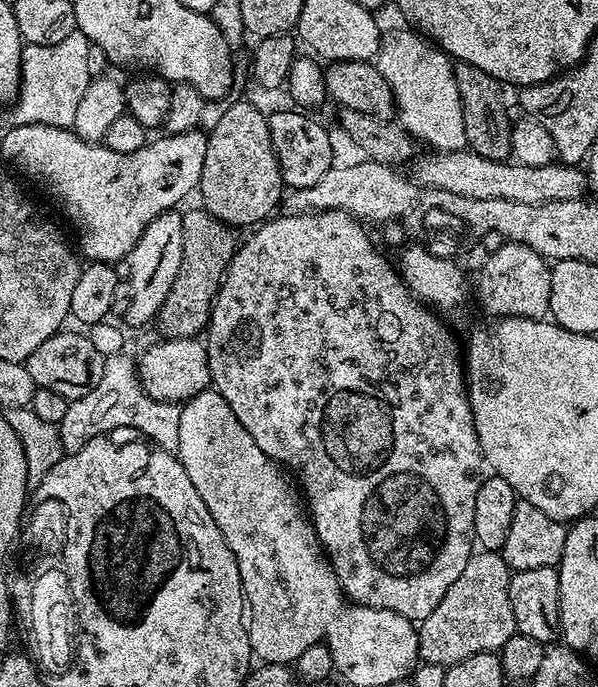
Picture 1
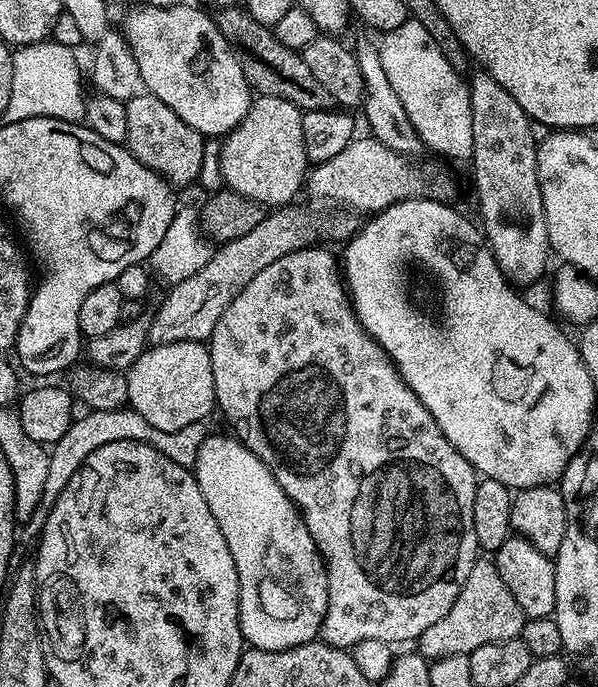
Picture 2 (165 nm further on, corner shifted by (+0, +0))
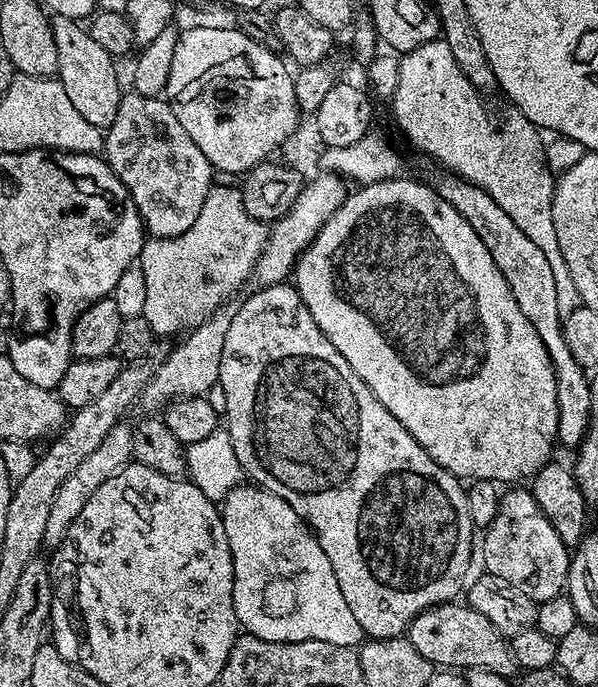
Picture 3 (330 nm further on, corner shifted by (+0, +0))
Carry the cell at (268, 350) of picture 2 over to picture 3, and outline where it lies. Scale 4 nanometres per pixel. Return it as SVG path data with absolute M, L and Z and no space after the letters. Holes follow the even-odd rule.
M285 282L263 288L249 294L246 302L242 302L242 310L234 314L234 322L230 322L226 342L222 345L218 392L224 395L222 412L223 415L224 412L228 415L226 427L230 434L230 442L234 442L234 454L238 454L238 462L244 468L245 477L251 483L290 502L294 514L301 516L304 523L311 528L326 558L330 558L330 566L334 566L334 578L338 578L342 595L350 605L354 618L358 618L358 626L362 626L365 637L385 640L404 636L417 614L433 608L435 604L455 601L459 597L456 596L459 592L461 595L466 584L464 575L468 572L472 552L474 556L474 544L472 548L474 529L470 522L470 510L466 510L466 488L461 477L438 466L438 462L434 462L434 458L430 458L430 454L426 454L423 446L412 437L410 430L406 430L406 426L402 426L402 422L398 422L398 418L390 414L390 410L386 410L382 402L378 402L370 386L366 386L366 382L358 378L358 374L354 374L350 362L346 362L346 358L338 354L334 342L330 342L330 338L322 334L318 322L314 322L310 310L302 302L299 290L291 283Z

